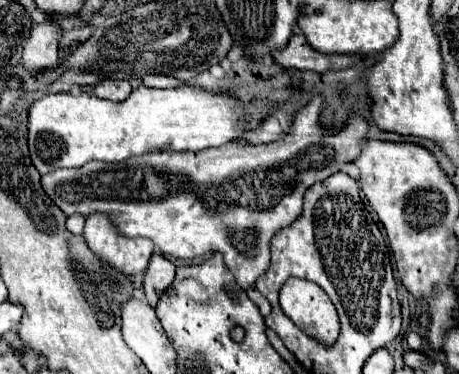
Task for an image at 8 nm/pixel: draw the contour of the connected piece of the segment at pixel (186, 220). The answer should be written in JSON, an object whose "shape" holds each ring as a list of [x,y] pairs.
{"shape":[[[315,97],[307,107],[303,107],[291,125],[291,135],[269,145],[249,145],[249,143],[227,143],[225,147],[211,147],[203,151],[161,151],[145,153],[121,163],[101,163],[91,161],[79,169],[57,169],[43,175],[41,183],[45,193],[65,211],[65,215],[81,213],[91,215],[95,211],[109,213],[119,231],[127,237],[147,237],[155,243],[157,251],[173,255],[179,259],[195,259],[219,251],[225,265],[237,279],[241,289],[249,289],[255,281],[269,269],[271,263],[271,237],[289,227],[303,209],[305,191],[333,173],[343,163],[353,161],[361,147],[367,143],[367,123],[361,117],[351,117],[349,125],[339,133],[331,135],[321,127],[319,113],[323,107],[323,97]]]}

